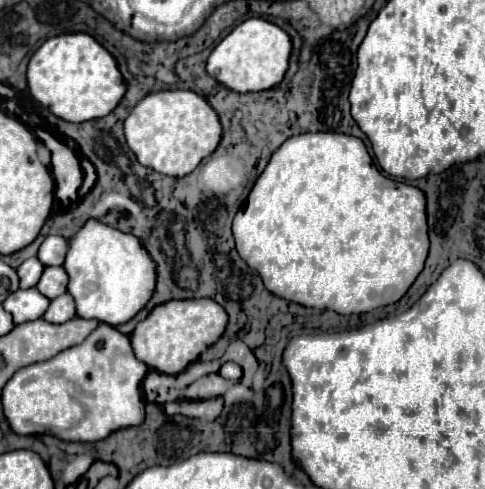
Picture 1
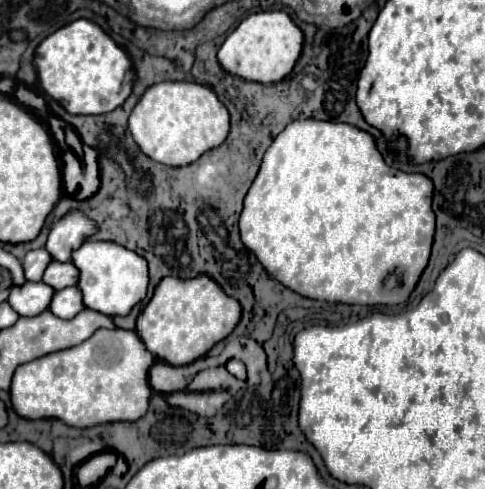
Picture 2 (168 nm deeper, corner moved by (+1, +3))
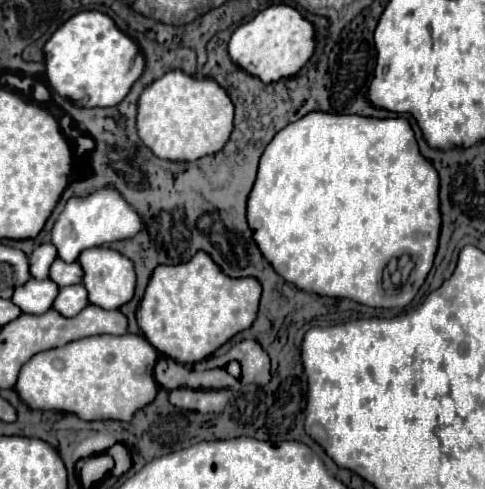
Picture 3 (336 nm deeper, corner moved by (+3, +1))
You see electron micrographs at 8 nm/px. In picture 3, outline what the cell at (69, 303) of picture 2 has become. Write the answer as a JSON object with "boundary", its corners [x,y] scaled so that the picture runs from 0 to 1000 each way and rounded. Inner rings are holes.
{"boundary":[[[155,581],[155,585],[134,585],[134,589],[122,593],[122,605],[113,609],[109,630],[122,642],[146,650],[146,646],[163,642],[179,622],[184,622],[184,613],[179,613],[175,585],[171,581]]]}

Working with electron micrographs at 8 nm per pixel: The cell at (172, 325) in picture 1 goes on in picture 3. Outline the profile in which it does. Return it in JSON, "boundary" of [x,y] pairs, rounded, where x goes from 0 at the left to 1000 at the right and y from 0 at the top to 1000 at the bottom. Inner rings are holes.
{"boundary":[[[410,511],[390,536],[315,552],[282,634],[282,663],[328,720],[365,740],[402,744],[526,658],[538,597],[530,569],[472,569],[427,515]]]}

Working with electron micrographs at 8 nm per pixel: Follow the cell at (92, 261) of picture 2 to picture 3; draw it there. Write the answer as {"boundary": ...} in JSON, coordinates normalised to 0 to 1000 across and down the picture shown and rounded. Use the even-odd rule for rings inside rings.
{"boundary":[[[204,503],[204,507],[184,507],[171,511],[163,524],[163,540],[175,552],[175,569],[171,569],[171,585],[184,597],[184,618],[221,634],[237,634],[258,626],[270,609],[274,609],[274,593],[278,593],[278,552],[274,552],[274,536],[266,528],[258,528],[254,519],[245,519],[241,511]]]}

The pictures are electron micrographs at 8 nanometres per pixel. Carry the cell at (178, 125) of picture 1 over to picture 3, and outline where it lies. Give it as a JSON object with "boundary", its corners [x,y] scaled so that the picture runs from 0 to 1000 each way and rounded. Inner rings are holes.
{"boundary":[[[353,143],[287,196],[282,266],[299,299],[340,327],[410,327],[452,311],[480,266],[485,217],[472,192],[439,160],[402,160],[373,143]]]}

